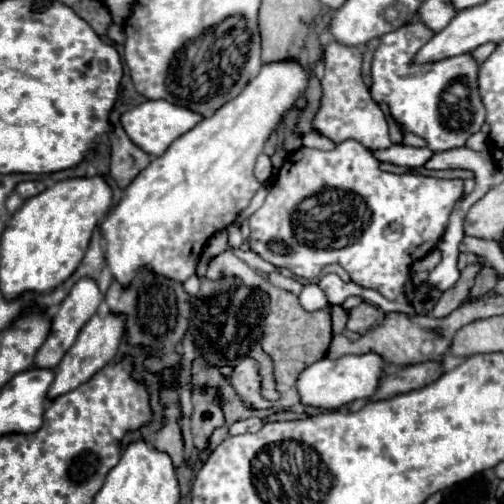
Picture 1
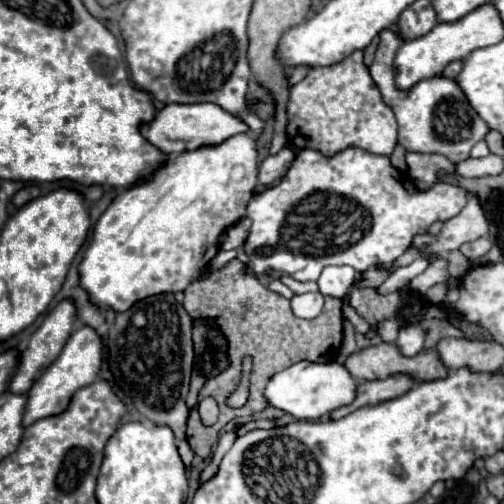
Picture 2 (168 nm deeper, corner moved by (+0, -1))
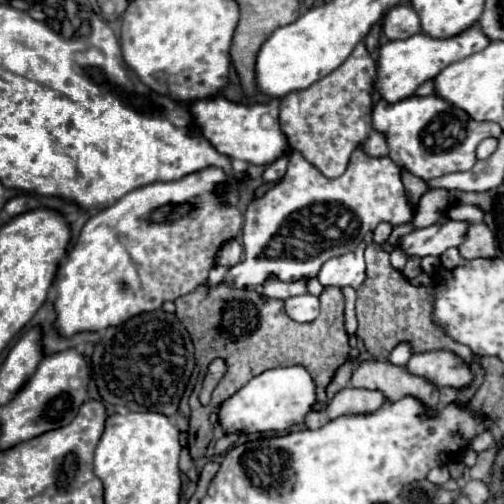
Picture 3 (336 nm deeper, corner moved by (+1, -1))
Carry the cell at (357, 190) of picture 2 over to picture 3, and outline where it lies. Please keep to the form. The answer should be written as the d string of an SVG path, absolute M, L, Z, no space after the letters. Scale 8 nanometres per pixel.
M360 147L352 151L348 169L338 179L324 177L312 163L308 163L298 151L290 155L286 177L272 187L264 197L250 203L244 215L244 261L226 271L224 283L232 287L252 287L262 285L270 273L280 281L298 281L298 277L316 277L320 267L330 259L350 249L356 249L368 231L374 231L378 223L388 221L392 225L402 225L412 219L412 211L404 197L404 185L398 165L388 157L374 159L368 157Z

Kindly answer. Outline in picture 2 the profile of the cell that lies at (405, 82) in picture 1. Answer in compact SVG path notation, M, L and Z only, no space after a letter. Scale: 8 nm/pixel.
M385 29L379 33L379 47L375 53L375 61L369 67L369 73L375 81L375 85L381 91L383 101L393 109L397 123L399 123L399 143L407 151L419 151L419 153L441 153L449 161L463 161L469 157L471 147L483 139L483 135L489 131L487 123L481 121L477 111L469 105L463 89L459 83L445 75L435 75L429 79L423 79L415 83L411 89L401 91L395 85L395 69L393 59L403 45L403 39L393 33L391 29Z

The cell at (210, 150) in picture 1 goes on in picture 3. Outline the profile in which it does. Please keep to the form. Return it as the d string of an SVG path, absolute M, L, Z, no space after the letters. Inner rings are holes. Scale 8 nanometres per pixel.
M202 169L178 181L154 183L130 191L126 197L120 197L114 205L110 205L110 209L92 215L58 267L58 279L54 283L56 295L52 301L52 307L56 311L56 333L60 337L72 337L82 331L116 327L140 313L156 311L162 307L164 301L176 301L180 295L192 293L198 285L204 285L222 243L234 239L242 229L242 215L238 211L238 187L228 187L228 205L218 203L218 199L214 197L216 185L224 179L226 175L222 173L222 169ZM166 203L192 203L196 209L192 215L182 217L182 221L174 221L174 225L142 225L142 217L146 217L150 209L158 209L158 205Z

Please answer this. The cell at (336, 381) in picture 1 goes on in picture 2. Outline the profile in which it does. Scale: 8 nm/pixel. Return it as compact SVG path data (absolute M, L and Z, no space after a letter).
M299 361L291 367L287 367L285 371L277 373L269 381L269 385L265 389L265 397L271 403L271 407L275 407L275 409L283 409L297 419L317 421L317 419L329 415L331 411L353 403L357 397L357 381L345 369L345 365L341 365L337 361L331 361L331 363Z

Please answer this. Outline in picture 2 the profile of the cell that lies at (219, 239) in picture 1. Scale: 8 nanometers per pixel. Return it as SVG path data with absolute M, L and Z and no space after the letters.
M243 217L241 221L237 221L235 225L231 225L225 235L221 237L221 249L223 251L229 251L229 249L239 249L245 239L247 239L247 233L249 233L249 227L251 227L251 221L247 217Z

